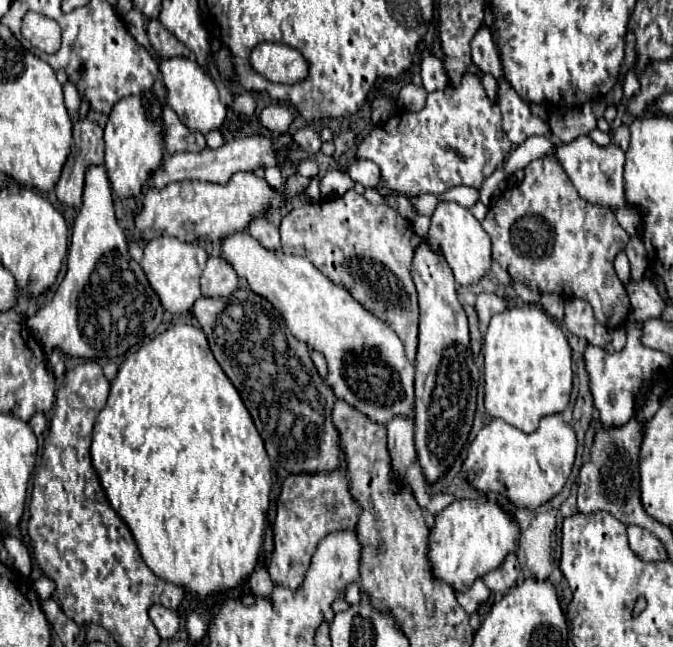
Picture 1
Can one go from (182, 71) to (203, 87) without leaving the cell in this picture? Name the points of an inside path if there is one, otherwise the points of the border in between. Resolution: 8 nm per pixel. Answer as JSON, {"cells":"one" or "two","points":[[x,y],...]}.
{"cells":"one","points":[[188,84]]}

